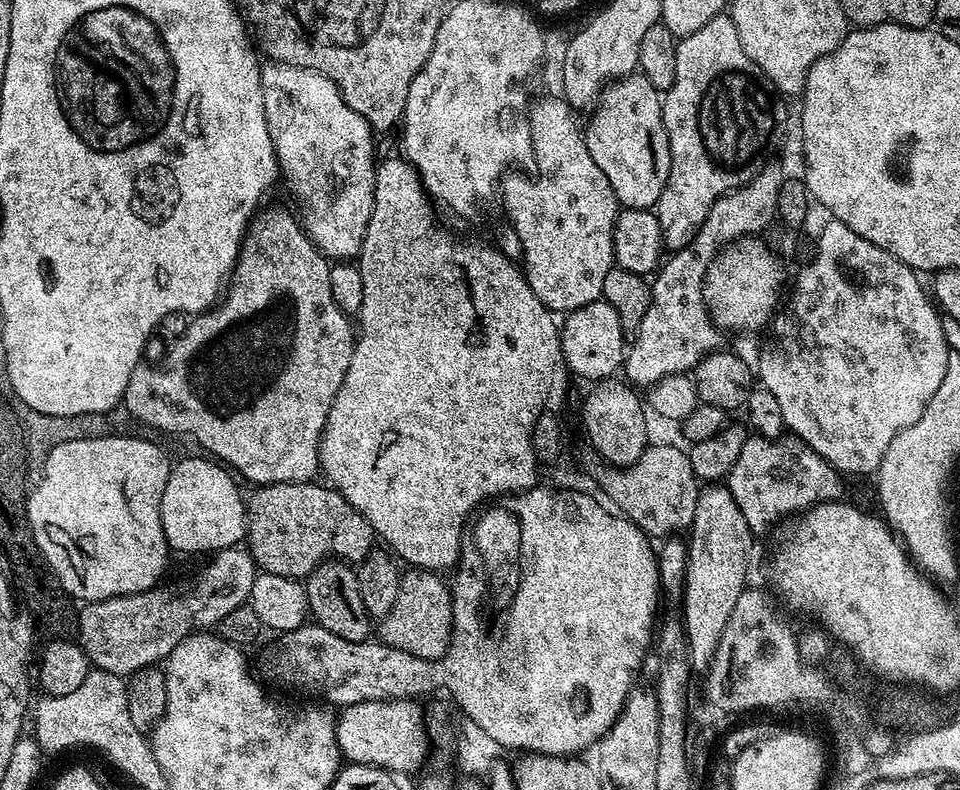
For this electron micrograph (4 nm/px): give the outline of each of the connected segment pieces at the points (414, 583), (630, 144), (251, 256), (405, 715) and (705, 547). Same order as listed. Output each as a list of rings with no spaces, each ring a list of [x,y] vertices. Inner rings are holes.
[[[408,570],[401,575],[397,601],[390,612],[379,621],[379,643],[389,644],[406,654],[414,654],[425,662],[435,662],[446,655],[452,641],[452,594],[449,585],[440,580],[443,579],[437,573],[427,570]]]
[[[642,75],[624,76],[621,80],[611,81],[605,87],[590,115],[592,117],[588,120],[588,128],[586,124],[582,135],[590,150],[590,158],[594,158],[594,162],[598,162],[598,170],[606,174],[617,201],[624,208],[655,209],[658,198],[666,186],[666,178],[670,174],[670,142],[664,125],[661,92]]]
[[[272,208],[269,212],[263,212],[249,223],[245,231],[244,242],[240,245],[240,257],[232,270],[226,295],[211,310],[193,315],[189,319],[192,321],[185,326],[180,341],[173,346],[172,353],[165,358],[161,368],[155,368],[148,362],[142,362],[136,367],[134,374],[130,374],[130,382],[126,382],[122,408],[148,428],[157,428],[160,432],[177,432],[180,436],[193,436],[205,448],[201,449],[209,457],[223,462],[237,477],[245,476],[252,486],[306,484],[315,481],[320,472],[320,439],[324,433],[326,418],[330,414],[330,406],[338,394],[338,386],[342,386],[346,370],[350,366],[354,347],[354,324],[353,321],[352,324],[348,321],[351,319],[344,309],[336,305],[334,294],[330,294],[329,257],[323,255],[312,243],[301,221],[297,217],[295,220],[284,208]]]
[[[367,700],[341,707],[336,722],[336,741],[341,757],[349,764],[372,764],[375,768],[382,768],[393,774],[419,773],[425,767],[424,759],[428,756],[430,732],[426,727],[425,709],[420,709],[418,705],[416,700]]]
[[[720,482],[701,487],[694,506],[694,522],[687,537],[688,565],[684,583],[684,629],[690,662],[697,673],[707,673],[722,630],[726,630],[734,605],[749,583],[752,539],[753,530],[746,518],[742,518],[742,510],[738,510],[738,502],[734,502],[734,494],[730,494],[728,487]]]

